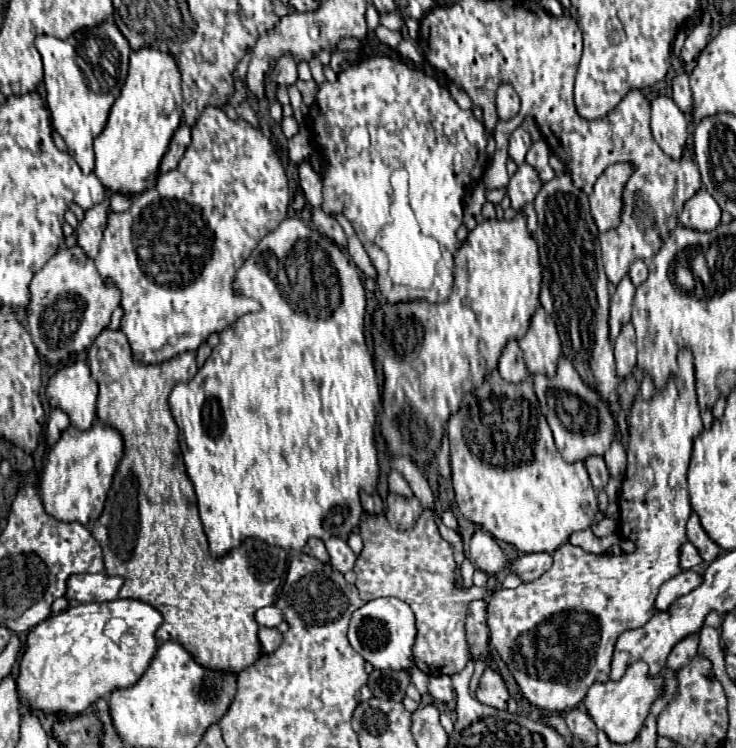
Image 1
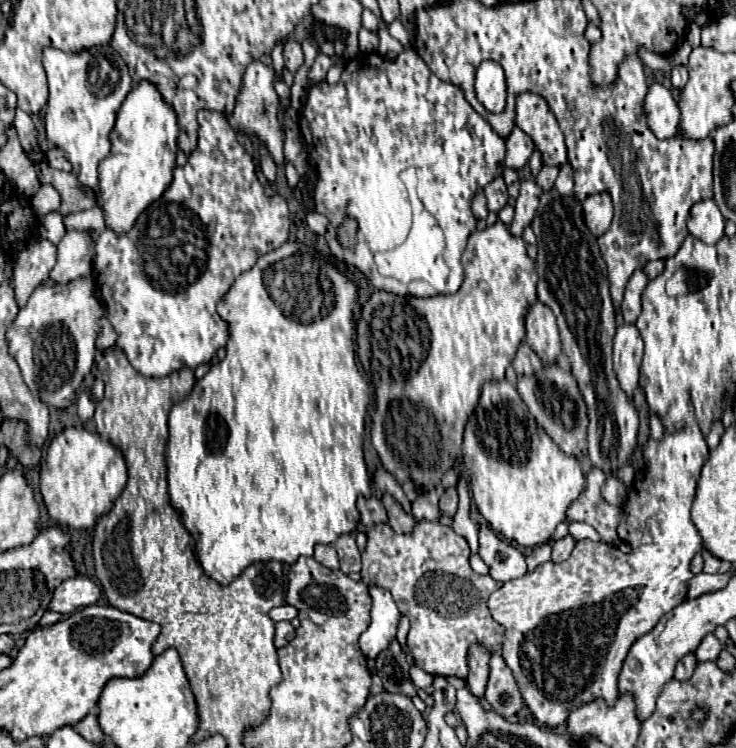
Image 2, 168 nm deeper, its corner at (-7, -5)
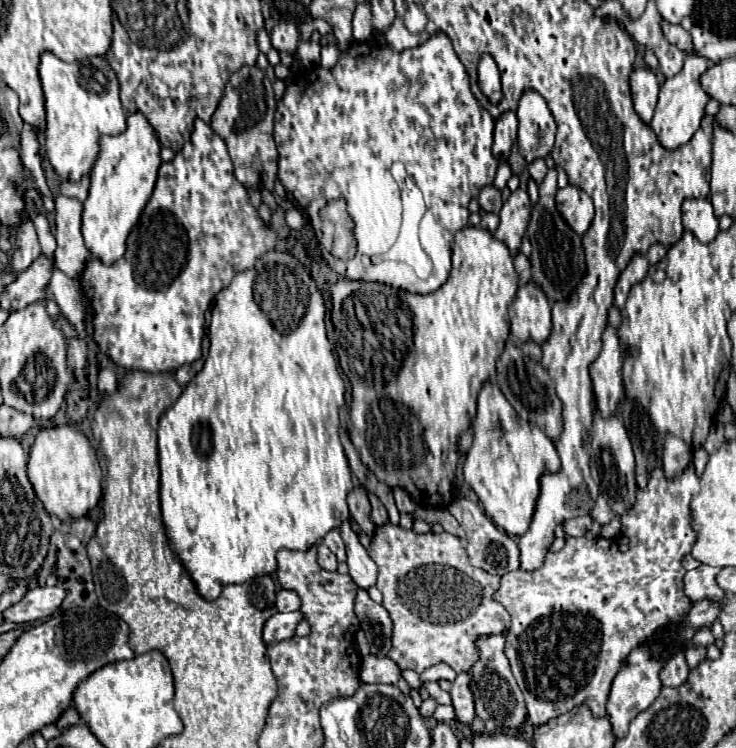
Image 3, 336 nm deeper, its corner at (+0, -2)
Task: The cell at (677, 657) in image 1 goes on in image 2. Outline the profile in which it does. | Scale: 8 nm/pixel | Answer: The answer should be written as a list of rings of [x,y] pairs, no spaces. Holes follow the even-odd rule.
[[[686,654],[678,664],[676,664],[676,672],[674,672],[674,678],[676,680],[688,680],[696,668],[698,660],[694,654]]]

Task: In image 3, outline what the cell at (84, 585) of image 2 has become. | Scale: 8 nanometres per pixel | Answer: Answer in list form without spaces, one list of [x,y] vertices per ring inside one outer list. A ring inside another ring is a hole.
[[[37,585],[29,589],[19,603],[3,611],[3,621],[21,625],[21,623],[49,619],[53,613],[59,611],[61,603],[63,603],[63,589]]]

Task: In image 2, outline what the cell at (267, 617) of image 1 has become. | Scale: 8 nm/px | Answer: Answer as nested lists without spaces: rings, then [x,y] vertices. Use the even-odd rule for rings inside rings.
[[[284,604],[284,606],[272,608],[272,610],[268,612],[268,616],[270,616],[274,622],[282,622],[282,620],[292,620],[292,618],[296,618],[296,616],[298,616],[298,610],[296,610],[296,608],[290,608],[288,604]]]

